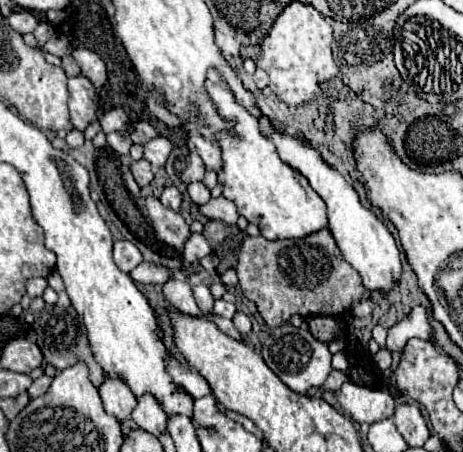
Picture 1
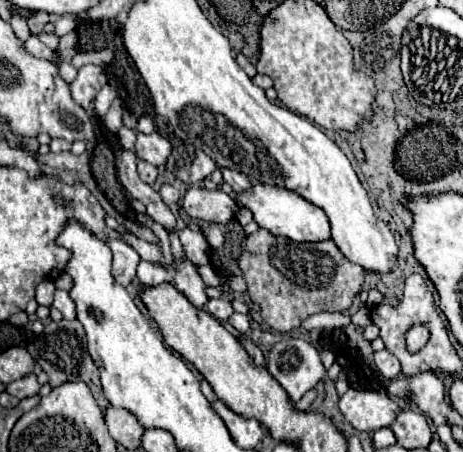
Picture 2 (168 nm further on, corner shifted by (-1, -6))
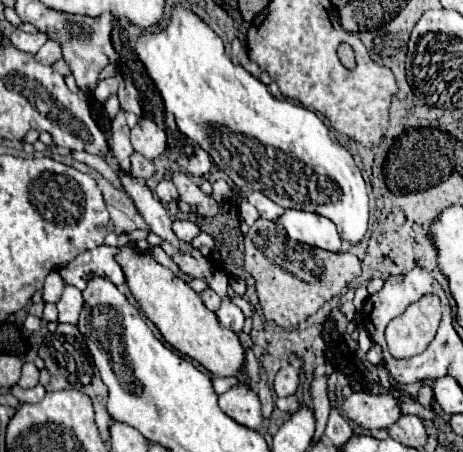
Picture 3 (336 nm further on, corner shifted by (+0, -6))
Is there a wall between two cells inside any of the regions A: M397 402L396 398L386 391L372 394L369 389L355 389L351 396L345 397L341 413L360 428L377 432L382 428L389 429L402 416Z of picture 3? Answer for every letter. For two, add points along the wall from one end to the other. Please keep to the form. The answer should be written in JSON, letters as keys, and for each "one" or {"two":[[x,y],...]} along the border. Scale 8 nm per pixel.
{"A":"one"}

